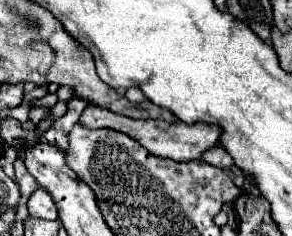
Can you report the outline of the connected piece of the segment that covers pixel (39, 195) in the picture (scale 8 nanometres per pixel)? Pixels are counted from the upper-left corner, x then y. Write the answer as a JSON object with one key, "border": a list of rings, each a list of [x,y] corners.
{"border":[[[41,186],[29,198],[29,216],[43,218],[43,220],[57,220],[57,208],[53,198]]]}

